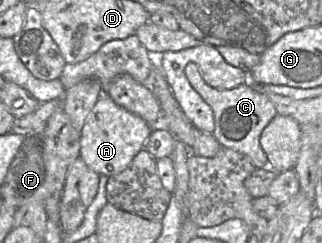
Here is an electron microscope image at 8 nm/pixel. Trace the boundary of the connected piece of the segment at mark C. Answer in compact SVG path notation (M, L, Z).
M192 62L186 65L185 75L191 86L212 108L215 121L213 135L221 147L231 148L246 155L255 168L269 167L267 156L261 147L260 136L278 113L268 96L250 81L233 89L215 89L203 80L198 66Z

